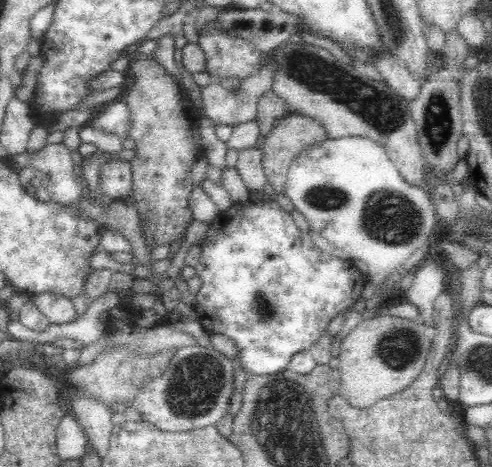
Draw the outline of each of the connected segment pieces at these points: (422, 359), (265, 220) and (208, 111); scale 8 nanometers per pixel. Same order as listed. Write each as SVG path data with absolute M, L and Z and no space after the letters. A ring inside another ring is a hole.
M365 315L339 342L338 359L341 381L339 394L350 406L368 408L380 398L404 390L424 368L432 348L432 328L418 319L402 315Z
M259 197L251 198L246 202L234 203L224 212L220 212L217 218L208 225L205 239L202 241L201 257L194 266L196 273L202 279L199 291L194 295L194 309L199 317L199 322L209 333L224 334L236 341L239 349L239 360L242 367L248 371L248 378L252 375L267 375L279 373L289 366L292 358L309 349L320 336L326 333L326 327L332 318L351 306L360 298L360 292L366 283L363 273L351 261L340 259L334 255L322 252L314 245L310 235L302 233L291 218L291 214L284 212L278 203L269 200L260 201Z
M273 58L268 61L269 65L264 65L258 70L258 74L250 78L242 78L238 90L226 90L218 83L211 83L201 88L203 111L214 125L229 125L234 128L238 124L243 124L257 118L258 98L266 92L272 92L272 76L276 72Z

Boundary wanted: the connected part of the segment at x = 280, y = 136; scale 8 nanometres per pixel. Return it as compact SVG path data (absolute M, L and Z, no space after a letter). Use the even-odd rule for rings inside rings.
M289 112L278 126L274 126L270 133L262 137L260 148L262 150L262 166L266 175L267 184L274 188L277 194L284 193L284 186L288 180L288 171L294 160L308 147L323 142L329 137L326 131L312 119L297 113Z

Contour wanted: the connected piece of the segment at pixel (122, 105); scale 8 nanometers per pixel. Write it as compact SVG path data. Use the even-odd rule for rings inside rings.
M121 97L103 106L97 114L94 114L89 126L102 129L108 133L118 133L124 140L128 139L128 129L130 128L130 113L128 105Z

